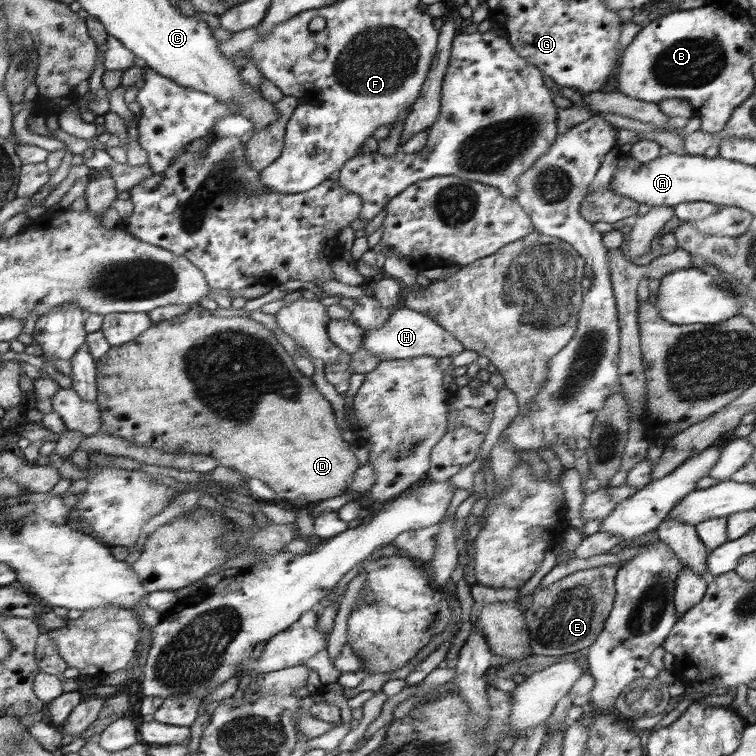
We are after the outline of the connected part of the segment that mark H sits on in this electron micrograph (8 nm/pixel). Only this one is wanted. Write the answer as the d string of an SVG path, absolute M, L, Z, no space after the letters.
M404 307L391 311L386 323L378 329L370 329L362 337L362 348L368 350L378 360L404 360L418 356L436 356L436 358L455 357L464 352L464 345L446 328L440 326L432 316Z

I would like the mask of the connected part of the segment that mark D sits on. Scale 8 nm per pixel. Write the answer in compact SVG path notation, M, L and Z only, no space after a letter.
M192 305L192 308L176 318L153 323L148 330L136 336L134 340L120 346L112 346L106 352L103 360L98 360L96 402L100 406L102 428L101 432L120 436L128 442L148 448L156 448L168 454L180 454L190 452L190 454L205 454L215 458L220 466L230 467L242 473L246 477L258 478L268 484L276 493L277 502L285 505L302 505L308 502L320 502L331 499L348 492L348 487L355 478L356 471L359 470L357 458L350 452L346 440L342 440L342 432L336 424L336 416L332 412L332 406L324 395L318 391L311 378L298 372L298 368L292 362L292 356L280 346L276 336L272 331L260 322L246 317L234 316L234 318L214 318L210 310L200 306Z

